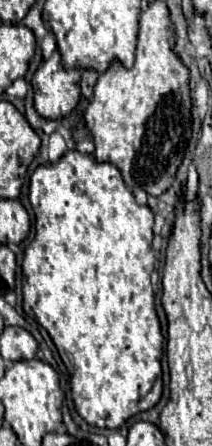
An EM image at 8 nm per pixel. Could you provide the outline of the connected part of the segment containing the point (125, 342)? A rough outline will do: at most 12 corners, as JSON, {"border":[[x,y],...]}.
{"border":[[69,151],[31,175],[23,311],[77,413],[151,409],[153,211]]}

